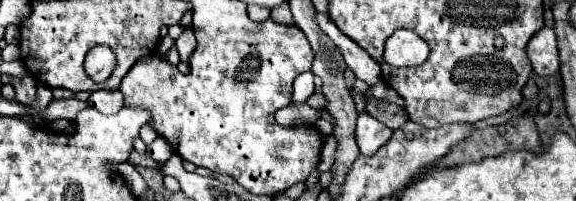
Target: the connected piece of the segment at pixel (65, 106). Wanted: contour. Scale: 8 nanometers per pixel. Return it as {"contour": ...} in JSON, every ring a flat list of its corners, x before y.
{"contour":[[75,98,53,100,45,109,45,115,49,120,66,119,73,121,77,114,88,106,87,101,79,101]]}

